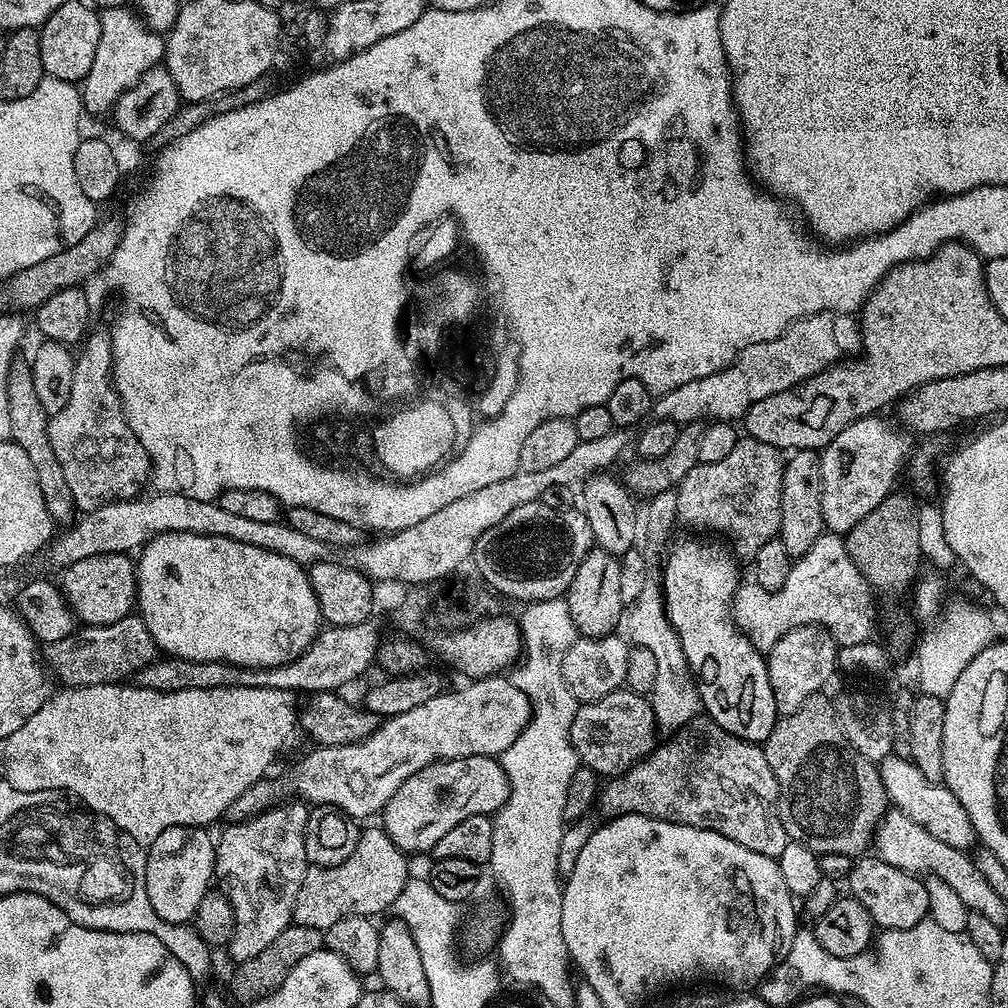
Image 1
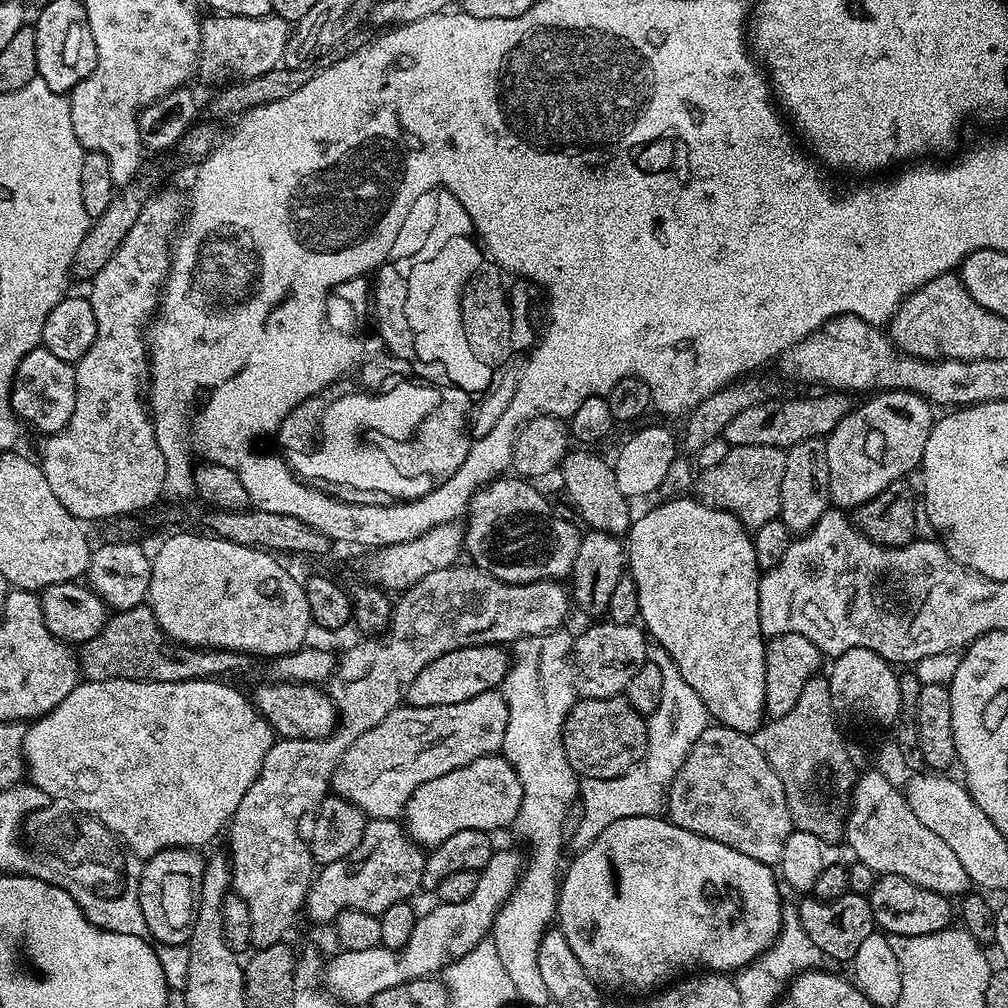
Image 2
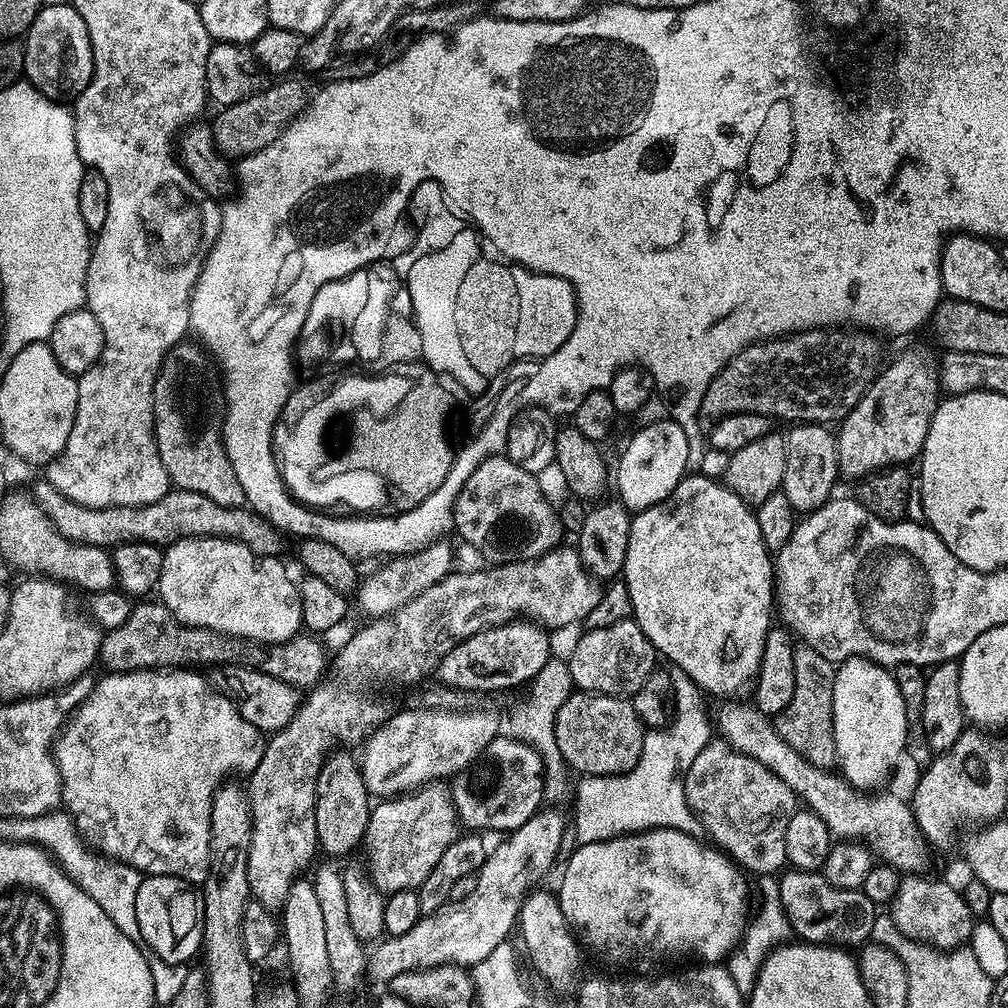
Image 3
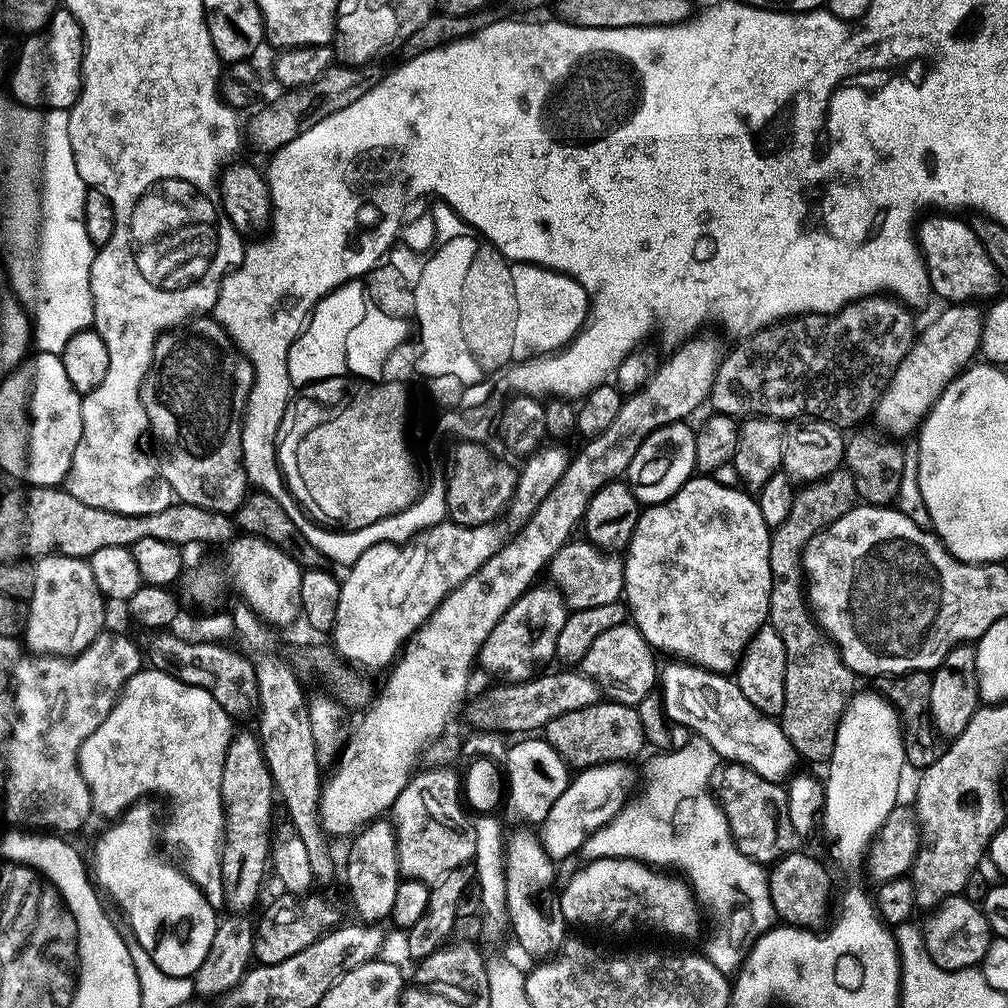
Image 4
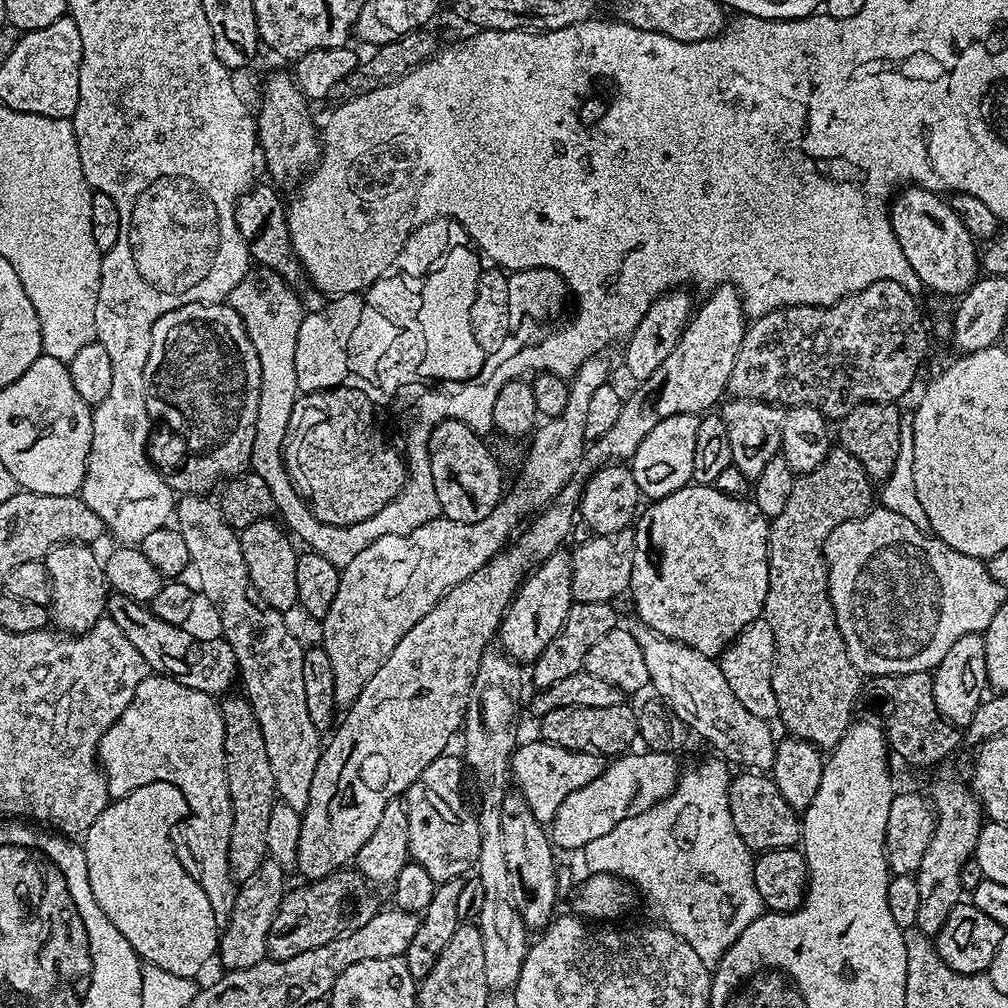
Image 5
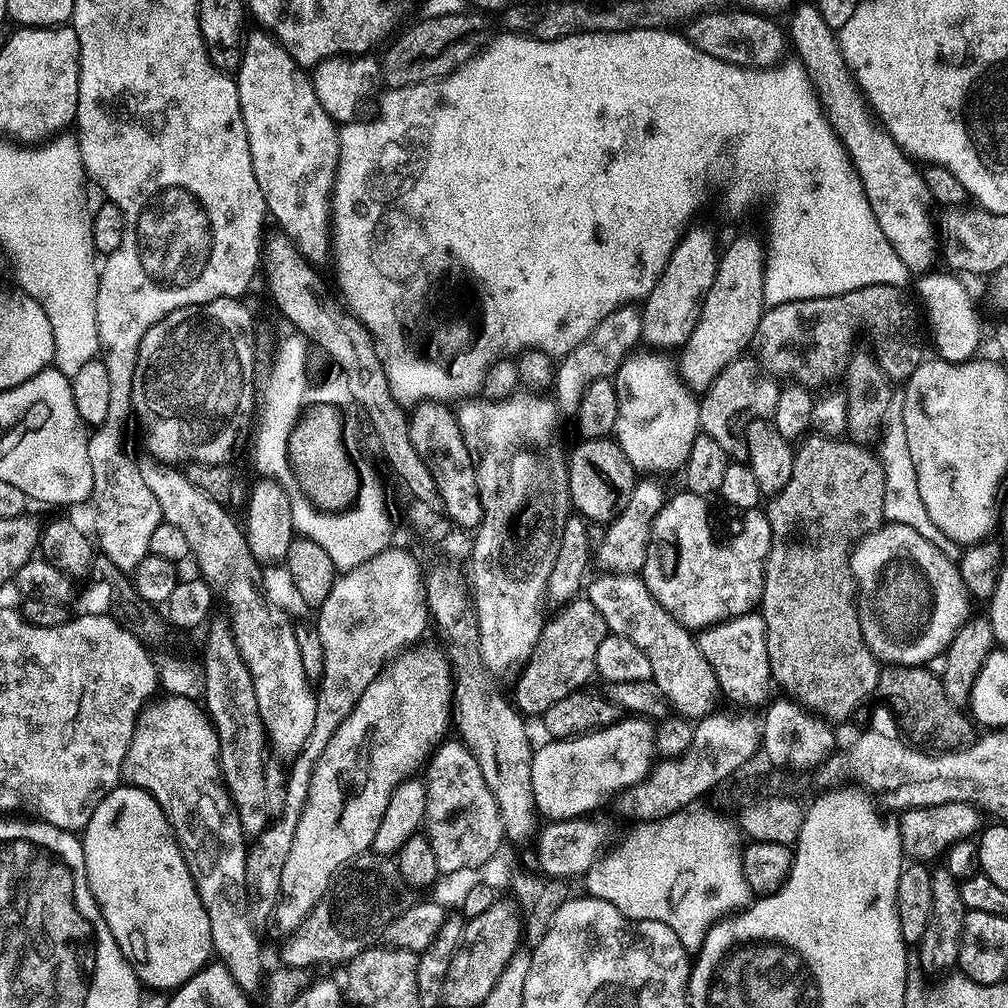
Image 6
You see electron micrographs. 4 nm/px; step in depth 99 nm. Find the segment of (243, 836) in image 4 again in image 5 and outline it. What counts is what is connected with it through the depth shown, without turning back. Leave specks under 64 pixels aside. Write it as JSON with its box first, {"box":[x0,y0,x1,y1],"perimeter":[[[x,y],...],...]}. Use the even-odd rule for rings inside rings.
{"box":[220,695,277,882],"perimeter":[[[227,695],[221,699],[220,713],[223,722],[224,769],[228,779],[228,793],[232,803],[232,829],[230,830],[230,866],[232,875],[243,882],[262,866],[268,856],[266,829],[270,823],[270,810],[277,803],[273,771],[270,770],[266,742],[257,715],[247,697]]]}

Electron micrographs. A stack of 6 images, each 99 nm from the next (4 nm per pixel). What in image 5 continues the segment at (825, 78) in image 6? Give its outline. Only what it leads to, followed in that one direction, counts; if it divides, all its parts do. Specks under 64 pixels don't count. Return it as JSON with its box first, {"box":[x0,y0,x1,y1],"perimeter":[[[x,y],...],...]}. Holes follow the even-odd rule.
{"box":[890,186,982,298],"perimeter":[[[919,186],[905,187],[893,199],[890,205],[890,215],[894,236],[898,238],[898,246],[902,246],[902,254],[906,254],[906,262],[910,262],[914,274],[918,274],[921,285],[928,287],[929,284],[934,291],[941,292],[944,296],[953,296],[953,298],[959,298],[970,290],[970,286],[981,275],[982,256],[978,251],[977,241],[972,239],[970,230],[966,230],[966,226],[962,226],[958,214],[954,214],[954,210],[950,210],[948,201],[943,195]]]}

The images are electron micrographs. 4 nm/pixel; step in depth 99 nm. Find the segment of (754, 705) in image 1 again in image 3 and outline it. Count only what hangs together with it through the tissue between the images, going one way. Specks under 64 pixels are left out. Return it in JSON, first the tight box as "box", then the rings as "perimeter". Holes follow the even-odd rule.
{"box":[622,474,774,702],"perimeter":[[[699,474],[685,475],[661,504],[650,506],[632,516],[630,542],[626,550],[626,562],[622,573],[623,583],[630,590],[632,616],[636,625],[646,634],[646,638],[656,647],[657,653],[664,656],[673,668],[681,668],[696,683],[701,693],[717,696],[720,702],[736,702],[753,691],[756,675],[762,662],[762,650],[768,637],[769,628],[773,627],[774,616],[774,556],[762,542],[762,530],[758,530],[758,518],[755,511],[738,494],[734,494],[728,485],[719,479]]]}

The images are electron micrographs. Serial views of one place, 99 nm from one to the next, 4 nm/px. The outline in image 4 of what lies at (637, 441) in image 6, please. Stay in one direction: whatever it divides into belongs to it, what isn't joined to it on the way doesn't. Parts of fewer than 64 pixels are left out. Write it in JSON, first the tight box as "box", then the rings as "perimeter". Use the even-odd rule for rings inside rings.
{"box":[626,422,696,505],"perimeter":[[[681,422],[662,426],[654,430],[654,434],[650,434],[642,446],[638,446],[638,454],[634,454],[634,462],[630,462],[626,473],[626,483],[641,505],[666,502],[687,480],[692,479],[696,472],[696,434],[693,425],[690,425],[691,423]]]}

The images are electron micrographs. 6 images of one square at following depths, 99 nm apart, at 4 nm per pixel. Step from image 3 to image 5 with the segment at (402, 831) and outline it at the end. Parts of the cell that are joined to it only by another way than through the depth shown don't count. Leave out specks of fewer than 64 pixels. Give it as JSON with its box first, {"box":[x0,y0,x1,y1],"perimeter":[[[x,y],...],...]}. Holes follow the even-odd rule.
{"box":[402,754,480,881],"perimeter":[[[445,754],[434,758],[422,774],[408,787],[402,799],[406,818],[410,822],[410,848],[408,855],[430,873],[436,881],[458,880],[471,873],[476,866],[480,850],[477,813],[464,801],[460,783],[466,774],[459,755]],[[468,872],[468,873],[463,873]]]}

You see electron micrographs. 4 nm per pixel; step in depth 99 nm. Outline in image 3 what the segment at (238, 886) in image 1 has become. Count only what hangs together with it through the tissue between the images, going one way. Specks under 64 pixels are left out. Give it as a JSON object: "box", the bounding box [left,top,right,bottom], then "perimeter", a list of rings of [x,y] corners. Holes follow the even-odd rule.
{"box":[246,546,602,910],"perimeter":[[[561,546],[553,548],[551,552],[547,552],[538,560],[524,560],[523,562],[513,562],[511,564],[499,565],[495,570],[488,570],[492,572],[459,572],[453,571],[446,578],[442,578],[434,586],[430,586],[422,594],[415,596],[410,602],[406,602],[402,607],[396,609],[395,612],[383,617],[373,619],[368,622],[365,628],[360,629],[354,633],[348,641],[340,648],[340,653],[336,656],[336,672],[340,675],[340,680],[325,679],[322,683],[318,684],[315,688],[307,693],[306,699],[300,705],[300,711],[296,713],[296,717],[283,728],[282,731],[275,733],[265,743],[264,753],[262,754],[262,762],[258,762],[256,769],[250,774],[252,780],[246,784],[246,791],[248,798],[252,802],[252,837],[250,838],[250,854],[248,855],[248,881],[250,882],[250,896],[260,903],[263,908],[269,910],[283,909],[286,902],[286,894],[290,894],[290,886],[301,875],[300,872],[312,860],[312,855],[317,855],[318,845],[316,842],[316,779],[322,770],[325,760],[328,759],[330,753],[333,751],[334,745],[332,740],[349,740],[350,743],[359,745],[361,741],[372,735],[386,719],[384,708],[367,692],[368,679],[373,676],[376,680],[385,680],[388,684],[416,684],[419,680],[424,680],[427,676],[431,677],[435,673],[437,664],[440,659],[446,655],[447,652],[454,646],[458,646],[466,638],[470,638],[474,634],[483,632],[485,628],[496,628],[499,624],[511,624],[512,621],[518,619],[525,619],[529,622],[535,622],[545,629],[553,630],[552,628],[568,628],[571,624],[587,621],[590,610],[594,610],[594,606],[598,606],[600,596],[602,593],[601,581],[597,580],[592,575],[589,567],[584,562],[583,556],[575,547],[567,548]]]}

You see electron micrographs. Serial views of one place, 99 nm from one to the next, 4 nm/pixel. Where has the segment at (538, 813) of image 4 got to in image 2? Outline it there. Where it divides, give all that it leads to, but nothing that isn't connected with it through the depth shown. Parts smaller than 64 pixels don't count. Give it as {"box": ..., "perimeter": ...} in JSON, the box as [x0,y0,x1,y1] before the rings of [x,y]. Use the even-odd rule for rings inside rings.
{"box":[402,754,522,850],"perimeter":[[[493,754],[474,758],[474,762],[458,770],[450,770],[450,774],[430,778],[430,782],[418,786],[406,802],[402,823],[417,844],[431,850],[446,842],[450,834],[458,834],[458,830],[496,834],[499,828],[511,829],[521,806],[522,782],[518,782],[514,766],[504,755]]]}

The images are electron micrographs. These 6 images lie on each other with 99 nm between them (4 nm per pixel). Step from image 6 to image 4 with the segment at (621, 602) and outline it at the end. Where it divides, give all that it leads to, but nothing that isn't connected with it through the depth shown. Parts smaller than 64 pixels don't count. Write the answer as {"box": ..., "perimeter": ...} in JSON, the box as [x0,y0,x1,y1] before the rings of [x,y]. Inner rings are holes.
{"box":[658,663,798,784],"perimeter":[[[668,663],[672,664],[665,668],[663,665],[658,684],[664,698],[664,712],[673,725],[685,724],[693,728],[699,739],[714,746],[721,761],[746,766],[754,770],[754,774],[762,774],[762,778],[775,784],[787,781],[797,771],[798,757],[784,729],[742,694],[735,679],[696,664]]]}

